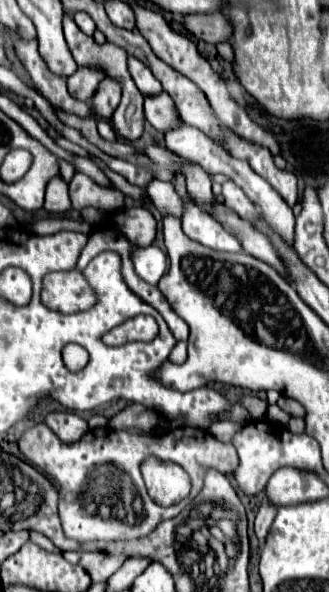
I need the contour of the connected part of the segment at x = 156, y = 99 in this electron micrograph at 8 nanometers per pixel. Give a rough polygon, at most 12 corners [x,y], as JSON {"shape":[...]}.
{"shape":[[166,94],[144,98],[144,116],[160,132],[176,120]]}

